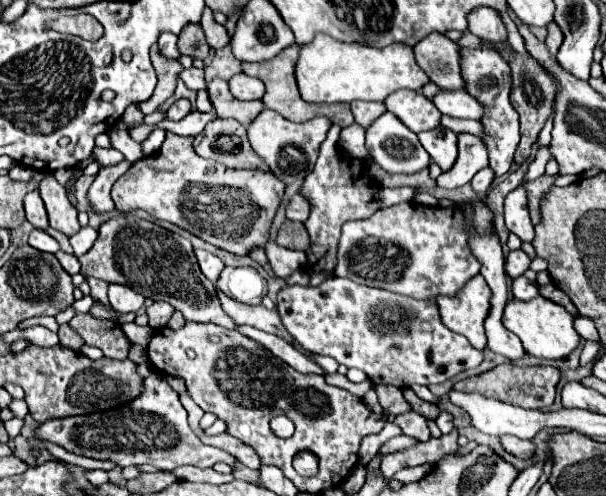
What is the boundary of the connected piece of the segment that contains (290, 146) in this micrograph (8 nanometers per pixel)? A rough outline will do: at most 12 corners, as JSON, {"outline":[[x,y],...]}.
{"outline":[[264,108],[254,152],[292,184],[312,172],[332,122],[290,122]]}

